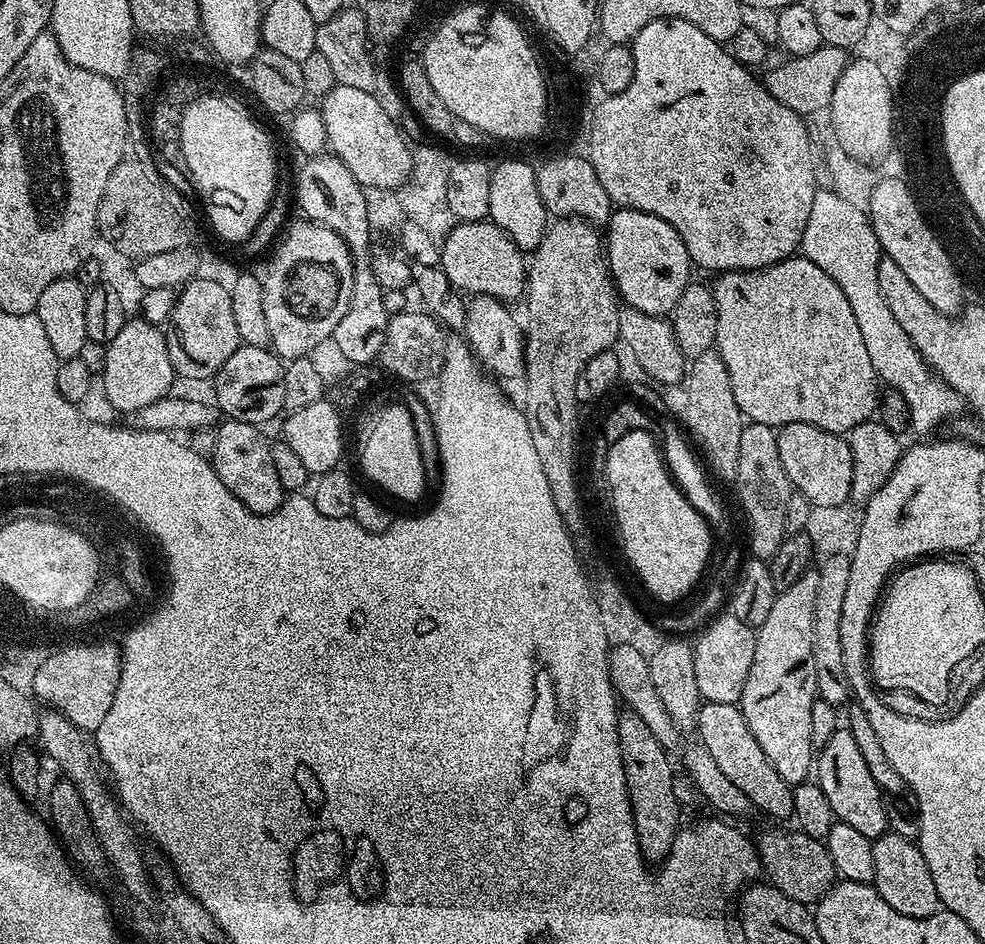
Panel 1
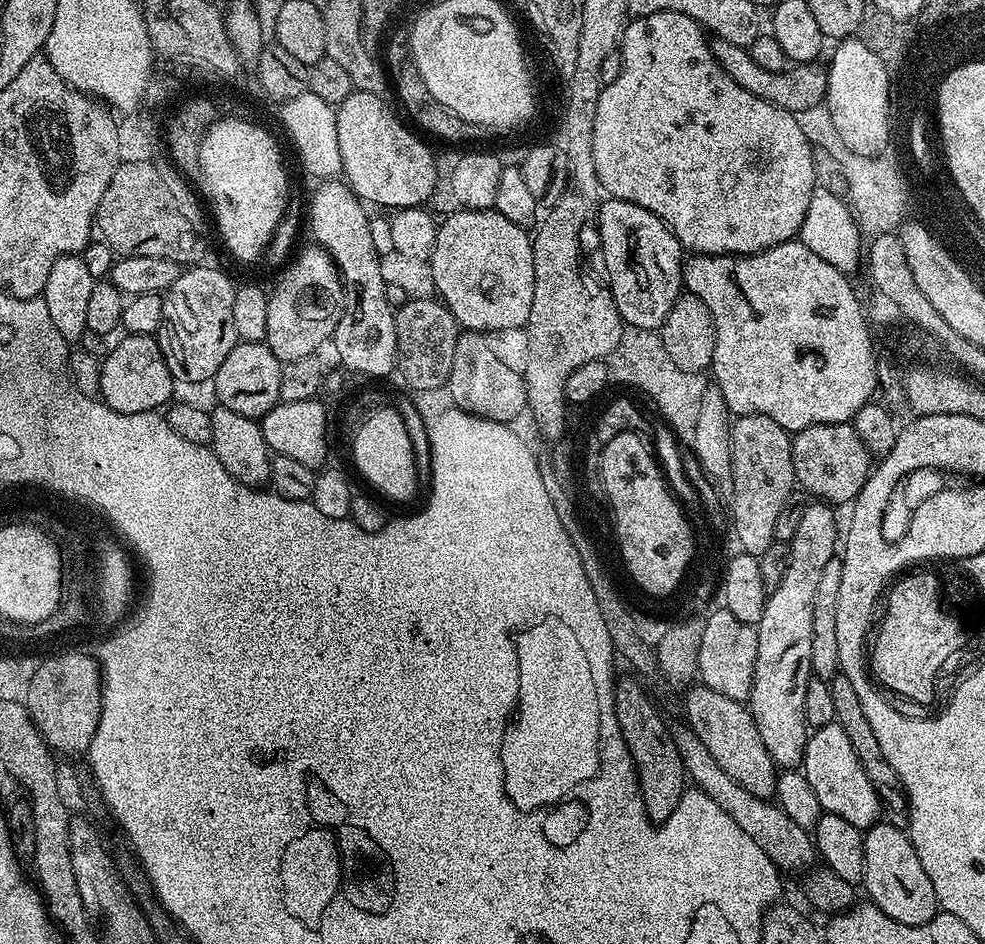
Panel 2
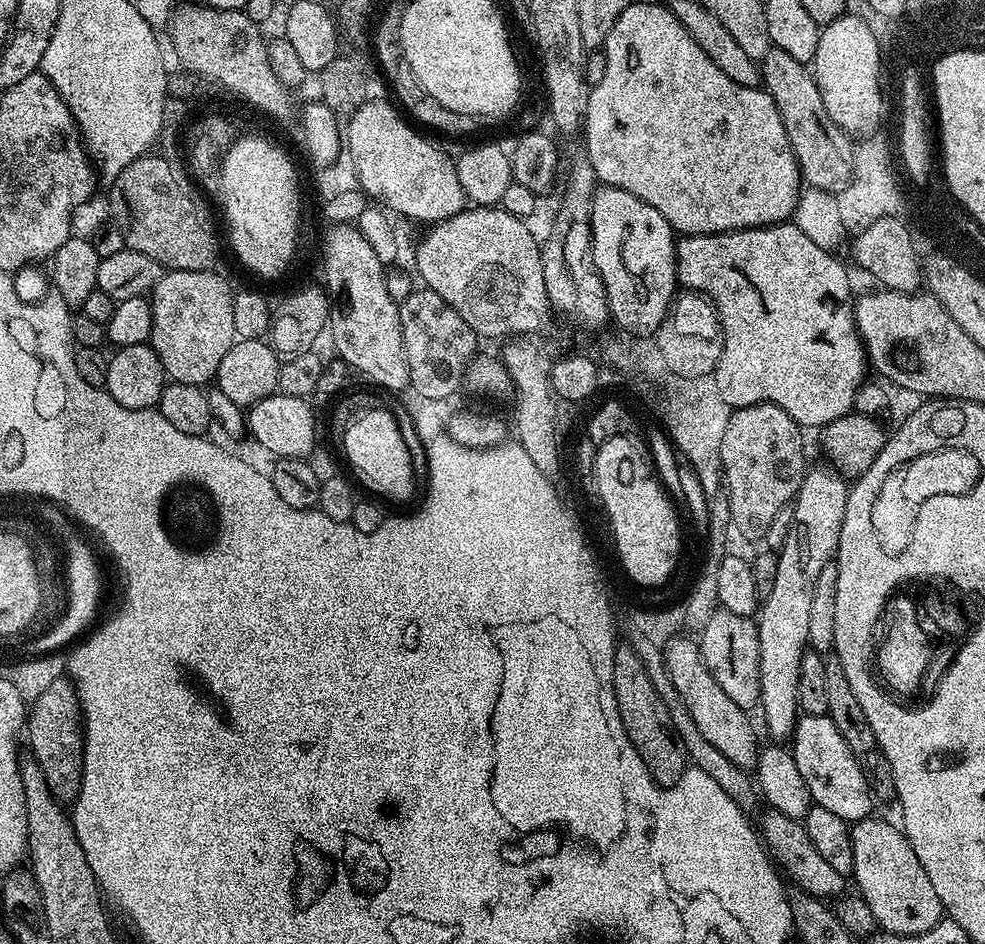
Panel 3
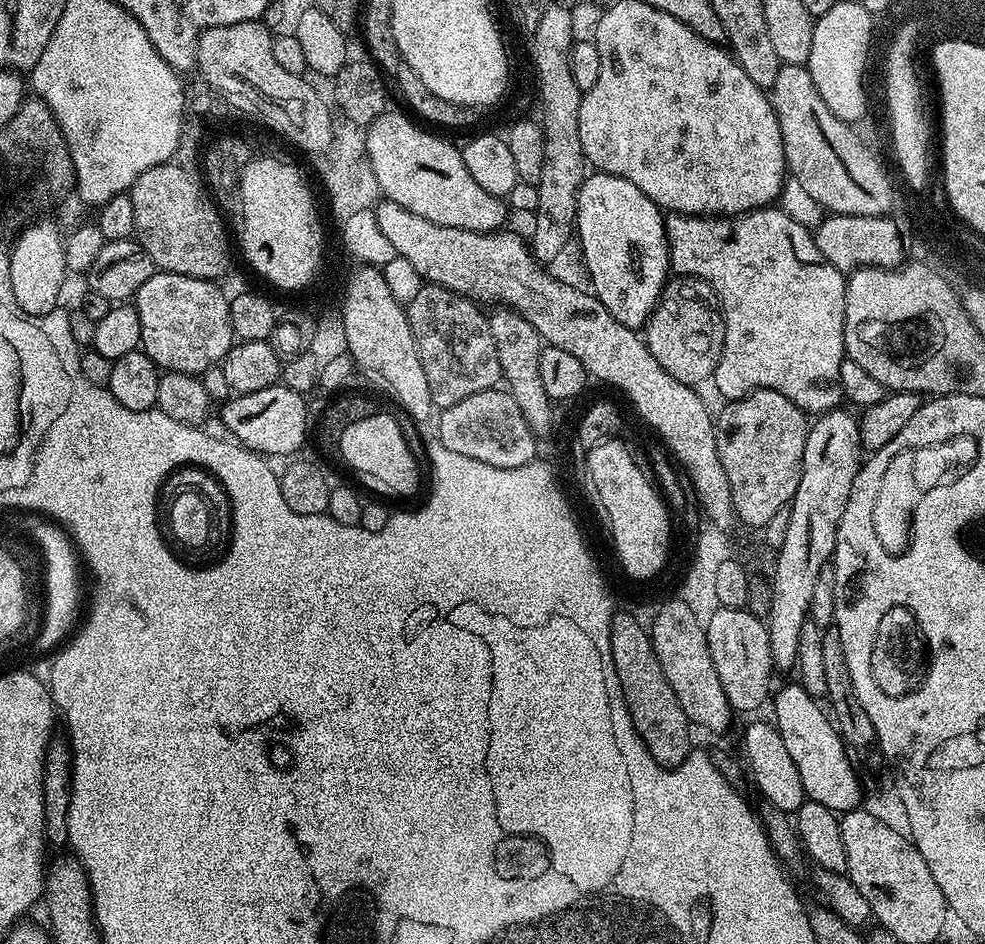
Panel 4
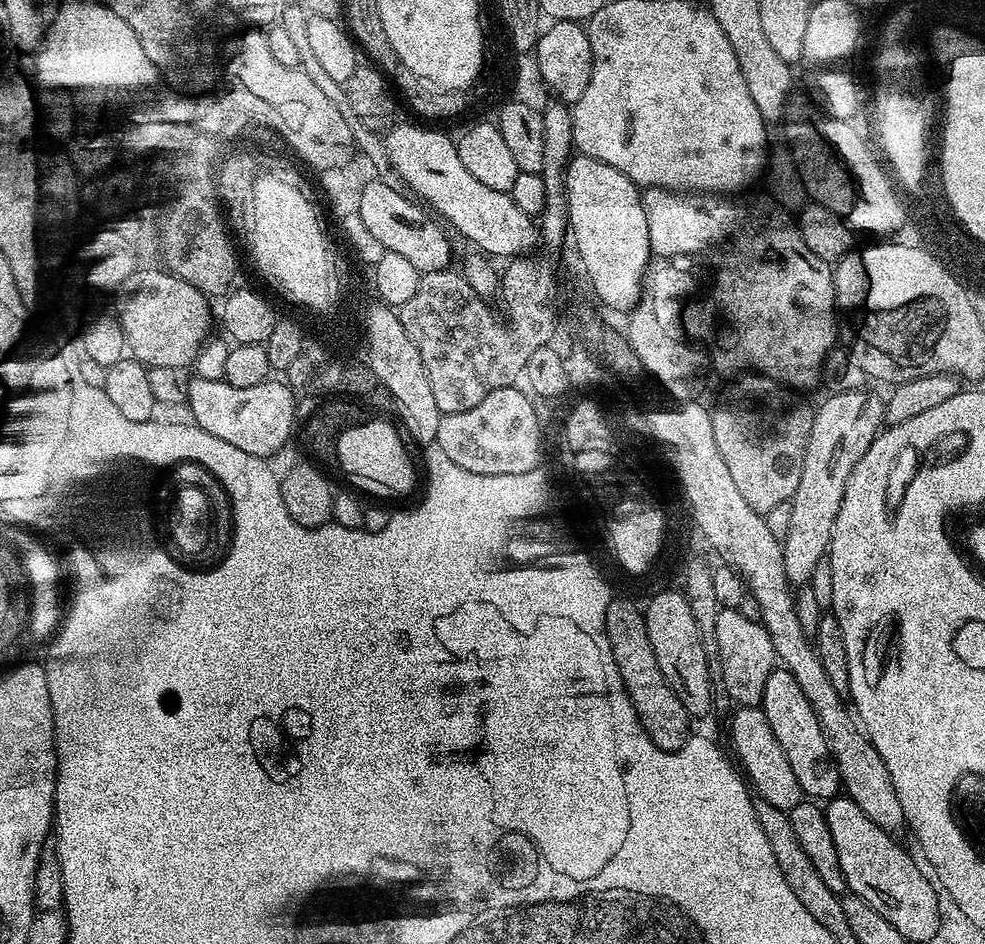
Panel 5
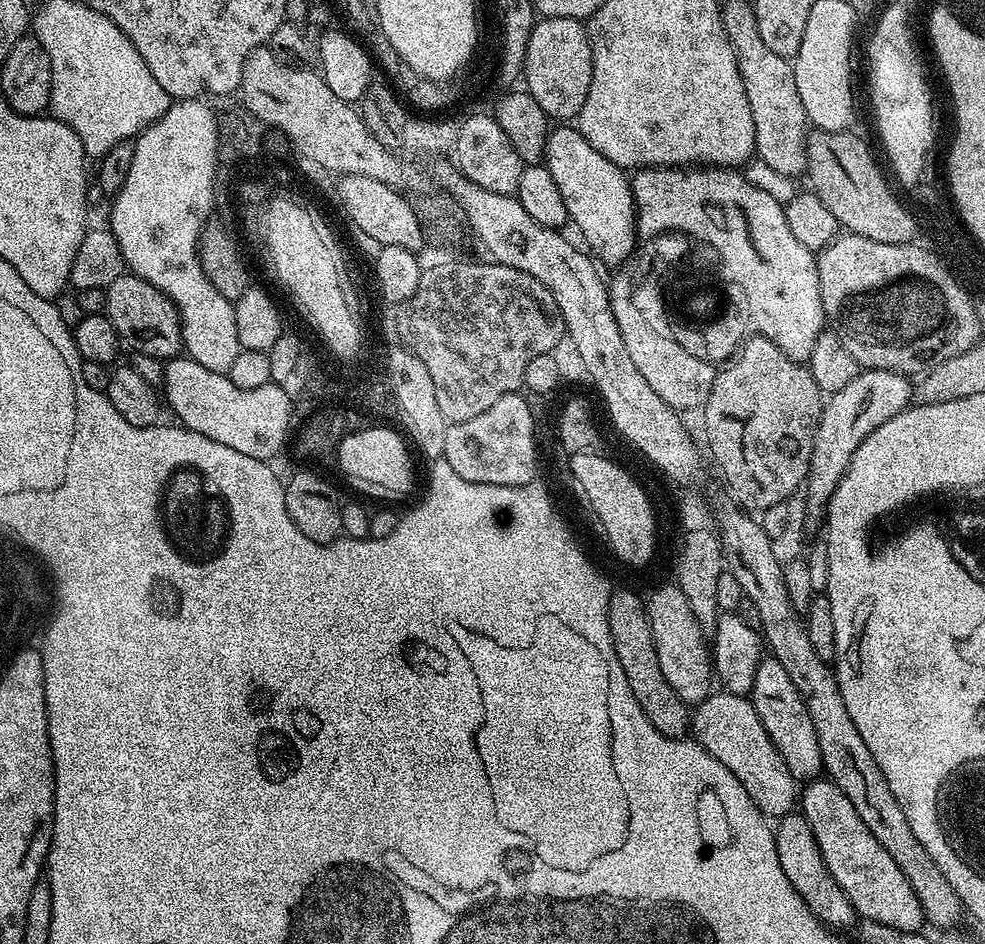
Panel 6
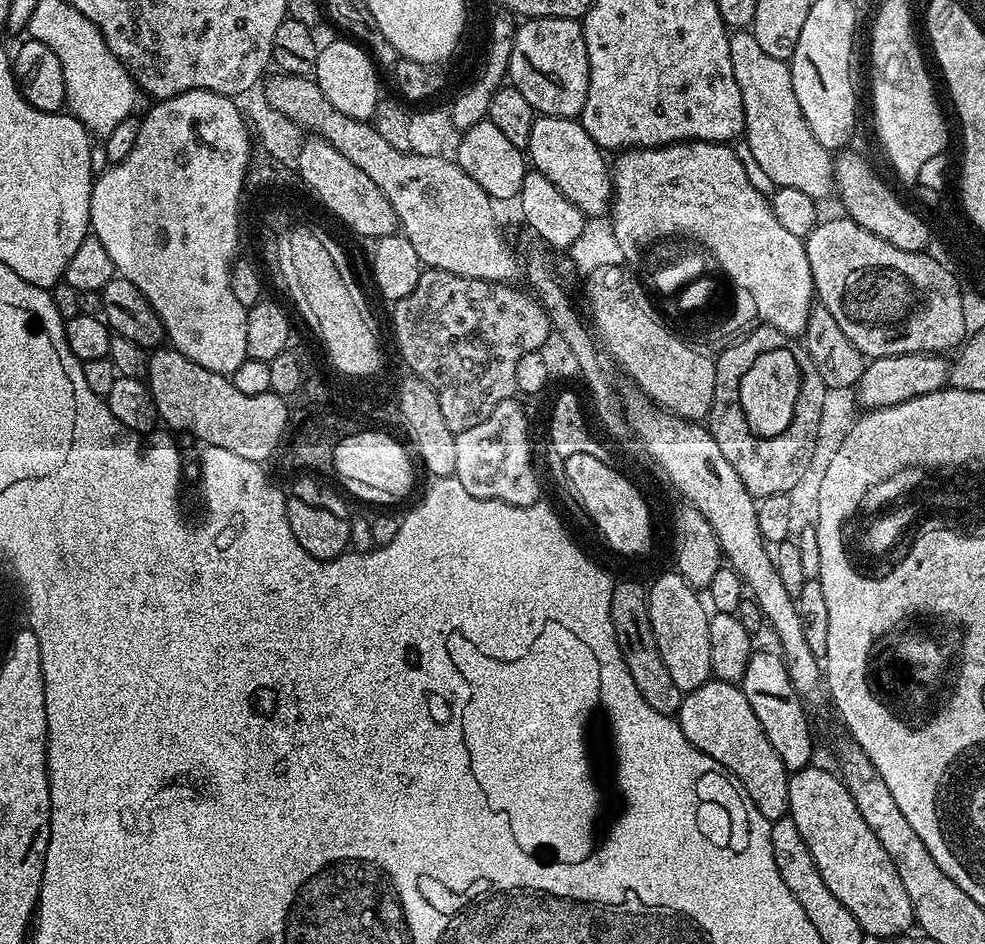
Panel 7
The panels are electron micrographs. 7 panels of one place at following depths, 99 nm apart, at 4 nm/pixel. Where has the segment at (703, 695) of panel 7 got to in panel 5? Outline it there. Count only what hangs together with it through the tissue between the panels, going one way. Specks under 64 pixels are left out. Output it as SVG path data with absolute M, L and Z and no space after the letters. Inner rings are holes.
M759 706L737 707L730 716L730 722L732 725L728 728L728 736L732 739L731 751L734 756L736 751L735 759L747 783L754 789L755 795L770 802L771 806L781 809L787 810L798 806L802 798L798 778L794 778L794 769L790 766L790 762L786 762L786 754L782 750L782 745L778 743L778 738L774 738L774 730L770 730L770 722L766 722L764 709Z

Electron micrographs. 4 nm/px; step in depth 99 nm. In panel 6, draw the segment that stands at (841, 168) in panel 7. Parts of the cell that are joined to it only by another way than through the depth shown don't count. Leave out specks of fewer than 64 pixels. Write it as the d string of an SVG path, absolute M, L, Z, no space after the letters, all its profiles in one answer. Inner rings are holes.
M816 130L808 133L808 170L806 180L809 180L811 191L816 193L818 198L822 198L822 202L826 206L826 210L830 210L830 214L834 214L834 218L839 222L841 229L847 230L851 235L861 236L862 238L870 238L874 242L886 242L887 244L911 244L917 239L918 229L915 224L904 215L900 210L896 201L892 201L892 197L884 192L884 188L876 184L876 180L872 178L872 167L870 162L866 162L866 188L856 190L854 184L850 184L846 180L844 174L834 174L834 158L830 148L822 148L818 154L818 142L816 142ZM858 196L874 196L874 206L862 206L862 198Z

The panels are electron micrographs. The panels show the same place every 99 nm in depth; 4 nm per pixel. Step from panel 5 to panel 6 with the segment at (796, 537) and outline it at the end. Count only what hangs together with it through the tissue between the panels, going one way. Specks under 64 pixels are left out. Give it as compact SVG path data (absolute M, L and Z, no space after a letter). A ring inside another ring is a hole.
M873 368L860 371L854 378L854 382L849 382L842 390L831 393L827 397L820 413L818 430L814 438L814 450L808 467L806 492L808 488L808 504L810 507L823 509L827 505L828 499L834 494L834 490L838 486L838 482L846 474L858 446L862 446L862 442L866 442L868 435L878 426L882 426L882 422L890 422L890 418L894 418L903 412L913 403L913 400L914 384L909 377L890 370L874 370Z

